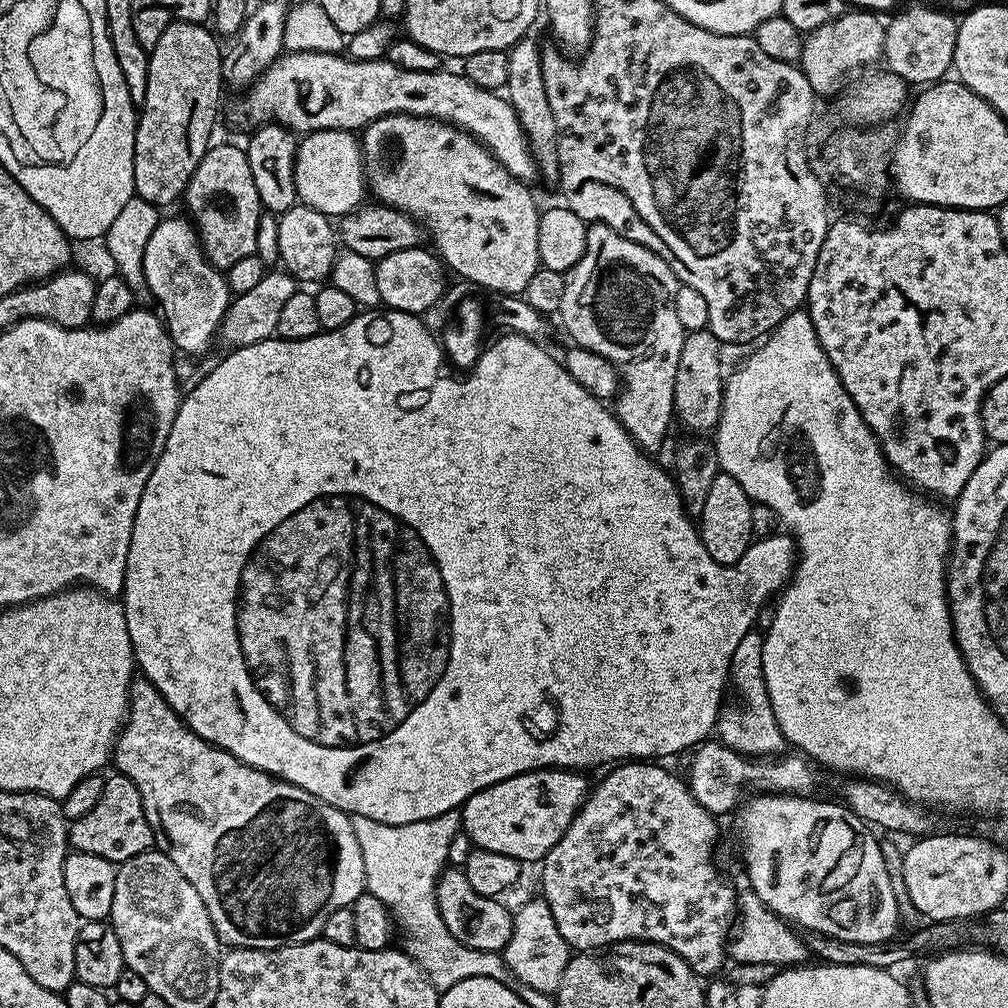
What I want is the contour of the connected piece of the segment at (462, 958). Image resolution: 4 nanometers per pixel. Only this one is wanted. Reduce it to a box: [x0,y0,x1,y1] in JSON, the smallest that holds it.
[351,811,514,990]

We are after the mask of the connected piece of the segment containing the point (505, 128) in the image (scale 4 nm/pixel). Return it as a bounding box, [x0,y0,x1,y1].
[232,52,538,182]

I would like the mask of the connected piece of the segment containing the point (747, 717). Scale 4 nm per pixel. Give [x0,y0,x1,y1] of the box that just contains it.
[714,629,787,758]

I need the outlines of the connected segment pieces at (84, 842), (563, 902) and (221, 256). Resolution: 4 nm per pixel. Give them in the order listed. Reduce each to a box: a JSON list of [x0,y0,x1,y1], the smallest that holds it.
[[68,775,154,866],[542,762,738,978],[182,143,262,270]]

